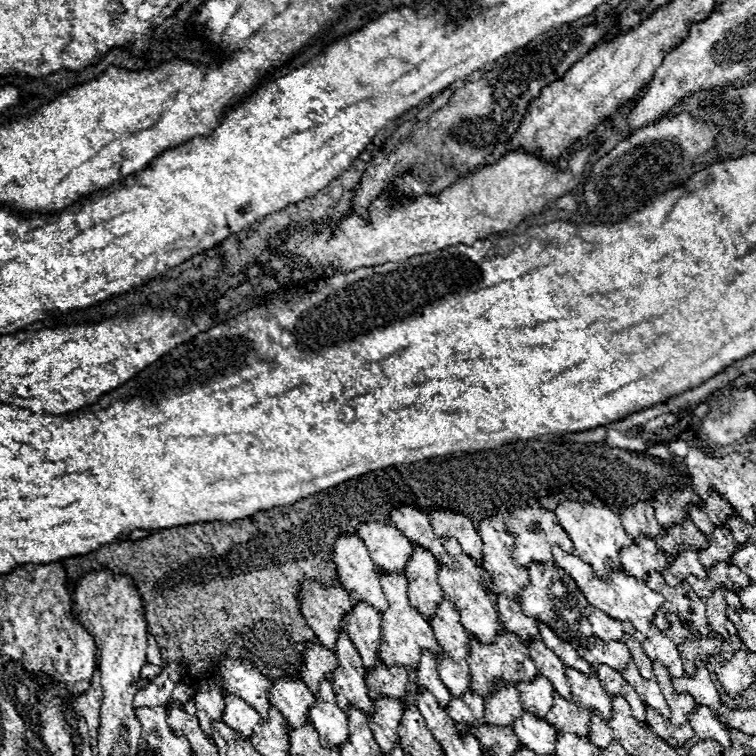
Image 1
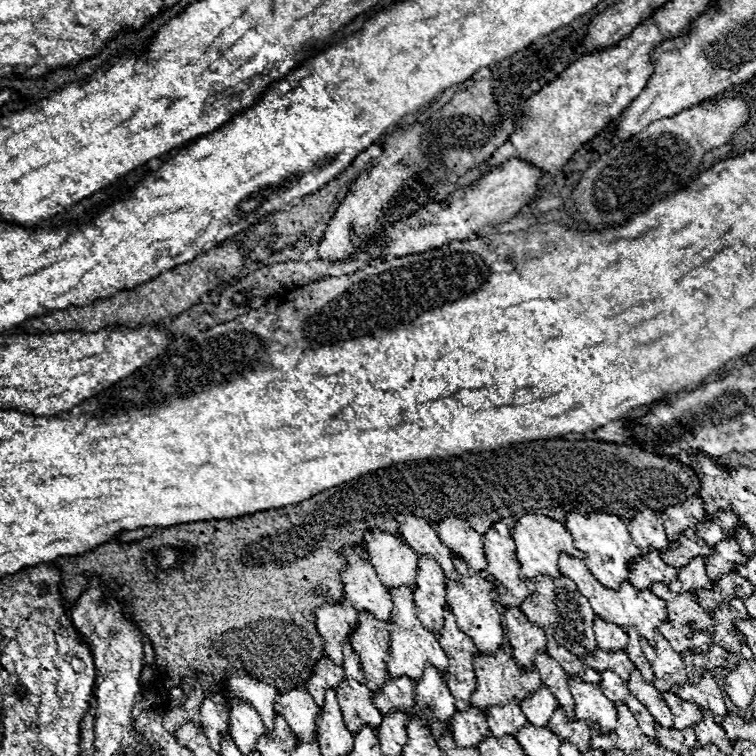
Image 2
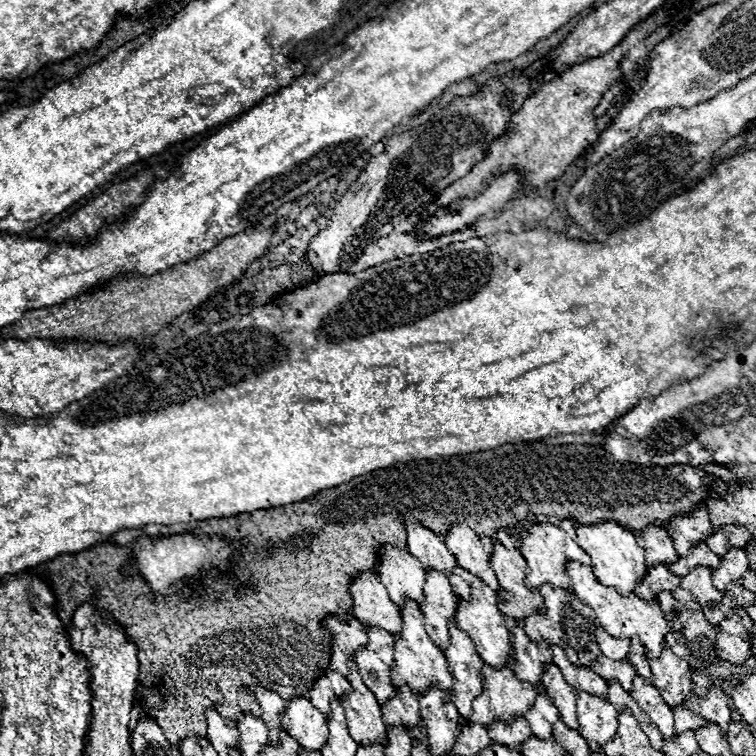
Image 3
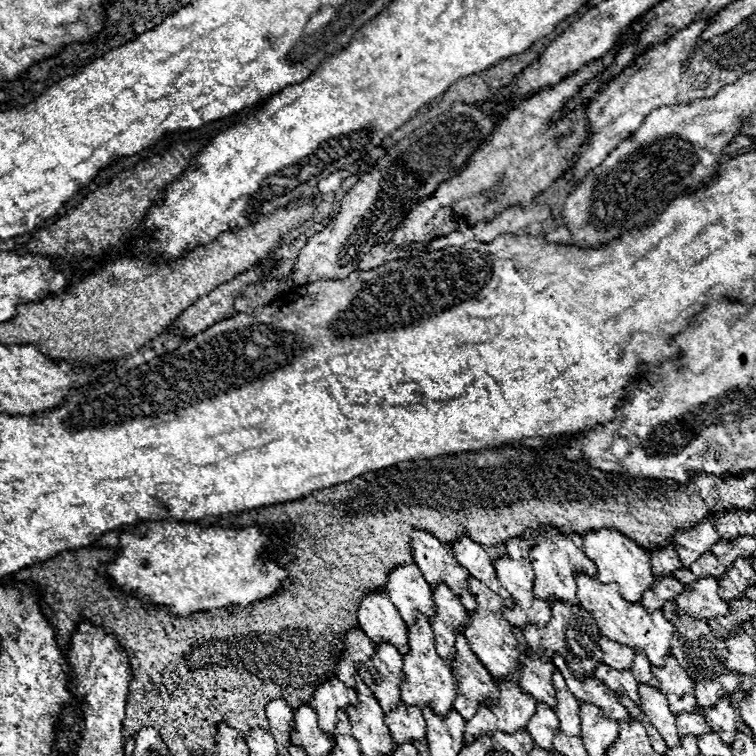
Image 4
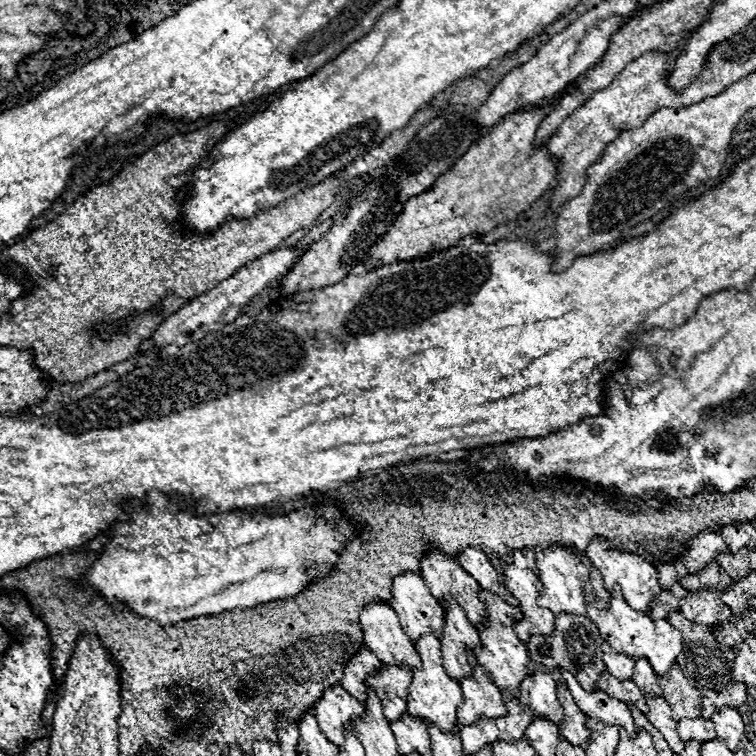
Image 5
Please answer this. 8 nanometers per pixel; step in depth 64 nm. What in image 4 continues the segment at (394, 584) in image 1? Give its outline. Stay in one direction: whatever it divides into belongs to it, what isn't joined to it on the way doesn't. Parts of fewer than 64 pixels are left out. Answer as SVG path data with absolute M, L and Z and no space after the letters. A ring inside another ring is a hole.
M418 618L418 626L408 630L408 644L410 652L404 656L404 674L406 682L400 688L400 698L406 706L418 706L418 708L432 708L432 712L440 718L450 714L454 708L454 700L458 698L458 686L452 670L448 664L438 656L434 646L434 634L426 618Z

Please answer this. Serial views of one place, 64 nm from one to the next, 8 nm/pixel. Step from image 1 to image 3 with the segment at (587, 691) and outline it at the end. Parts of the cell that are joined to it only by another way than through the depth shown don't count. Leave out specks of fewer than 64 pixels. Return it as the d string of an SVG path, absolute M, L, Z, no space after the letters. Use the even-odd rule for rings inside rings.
M586 692L576 694L576 698L580 732L588 740L590 752L600 752L602 744L610 742L618 730L618 712L610 702Z

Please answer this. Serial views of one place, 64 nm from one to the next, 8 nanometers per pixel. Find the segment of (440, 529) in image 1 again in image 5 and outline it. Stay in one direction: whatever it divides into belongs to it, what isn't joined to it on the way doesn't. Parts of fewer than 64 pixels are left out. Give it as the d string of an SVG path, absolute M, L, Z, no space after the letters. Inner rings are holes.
M464 548L462 554L458 556L458 564L462 568L466 568L466 572L470 576L474 576L474 580L478 580L478 584L484 590L490 590L492 594L500 596L510 606L520 606L518 600L504 588L496 568L490 564L490 560L480 550L476 550L476 548Z

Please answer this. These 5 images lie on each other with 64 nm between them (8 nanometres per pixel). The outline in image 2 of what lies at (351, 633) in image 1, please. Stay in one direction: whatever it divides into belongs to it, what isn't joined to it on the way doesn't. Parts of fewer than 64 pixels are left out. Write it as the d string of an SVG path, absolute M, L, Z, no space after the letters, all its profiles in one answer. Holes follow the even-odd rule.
M358 614L358 630L352 634L352 648L358 654L362 672L366 674L366 686L380 690L388 678L386 662L390 650L388 626L374 620L370 614Z

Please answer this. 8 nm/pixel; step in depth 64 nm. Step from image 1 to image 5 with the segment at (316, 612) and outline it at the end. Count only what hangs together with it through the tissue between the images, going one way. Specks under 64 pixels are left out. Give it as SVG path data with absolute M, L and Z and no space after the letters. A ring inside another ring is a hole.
M364 646L344 668L344 678L342 678L342 688L354 696L360 704L366 704L368 692L366 692L366 676L378 672L380 660Z

